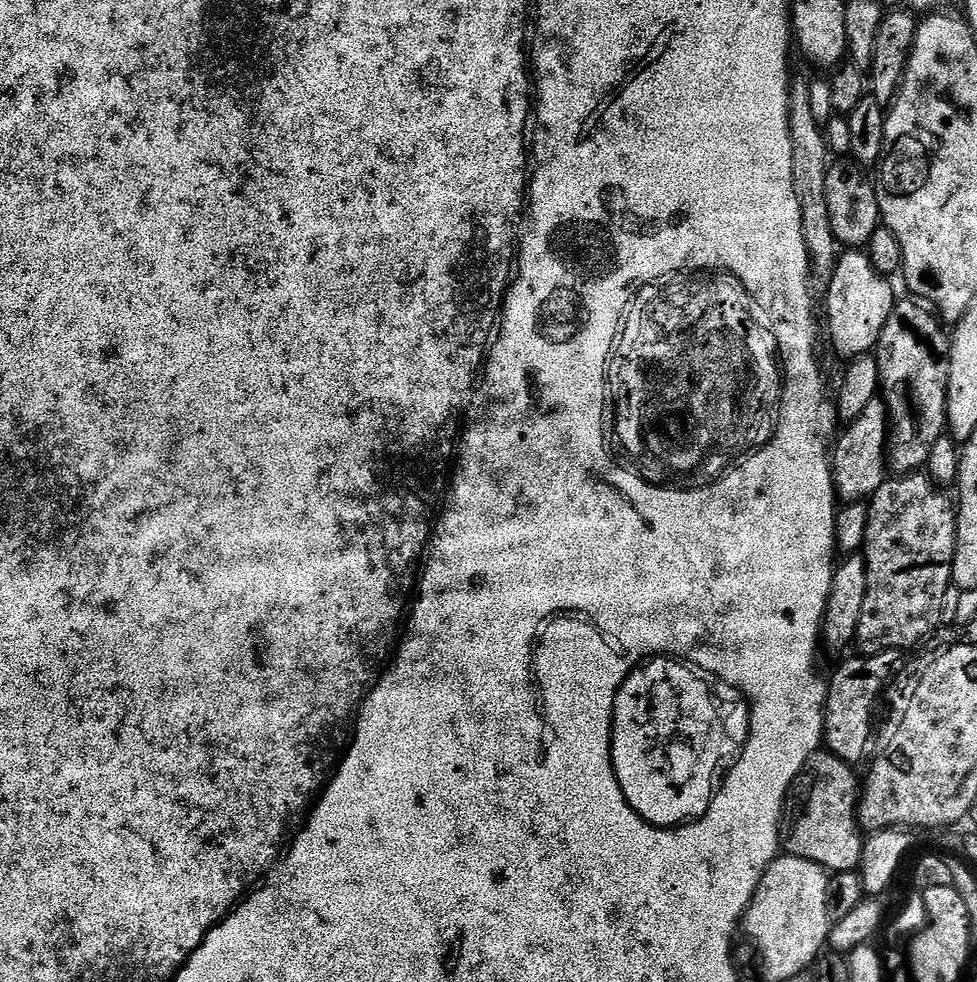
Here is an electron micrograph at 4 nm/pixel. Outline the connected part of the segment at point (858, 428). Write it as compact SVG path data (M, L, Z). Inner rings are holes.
M877 398L872 400L870 404L862 410L862 414L858 414L858 418L854 418L854 422L847 425L843 431L839 433L838 439L835 441L834 447L830 452L830 459L832 461L832 483L835 484L837 497L839 497L841 501L864 502L884 485L886 479L884 468L886 472L886 453L888 451L890 421L883 399Z

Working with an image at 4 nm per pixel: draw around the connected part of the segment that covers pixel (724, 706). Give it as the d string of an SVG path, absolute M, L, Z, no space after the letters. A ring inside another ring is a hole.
M652 658L633 667L632 671L625 675L624 684L618 689L616 702L612 706L610 721L612 765L616 771L618 786L622 786L622 794L626 794L626 802L630 802L632 810L638 813L646 823L653 824L656 828L674 828L693 820L699 820L702 814L706 814L710 802L714 799L714 785L717 783L716 771L720 767L723 769L725 765L735 761L743 753L744 744L750 735L750 704L743 691L732 687L727 680L720 679L719 675L709 674L707 671L697 670L695 667L687 668L684 664L687 663L676 658Z

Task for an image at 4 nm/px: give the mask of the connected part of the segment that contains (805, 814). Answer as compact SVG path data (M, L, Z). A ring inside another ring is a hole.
M817 750L806 761L790 789L791 803L804 809L783 837L787 855L806 858L832 874L859 869L865 837L858 823L858 776L852 772L853 765L827 750Z

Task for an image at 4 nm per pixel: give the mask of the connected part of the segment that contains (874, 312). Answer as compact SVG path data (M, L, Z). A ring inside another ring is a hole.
M848 250L841 255L826 297L828 336L832 339L833 350L841 356L841 361L867 356L875 349L886 326L886 318L890 318L898 299L892 283L889 277L874 270L867 251Z

